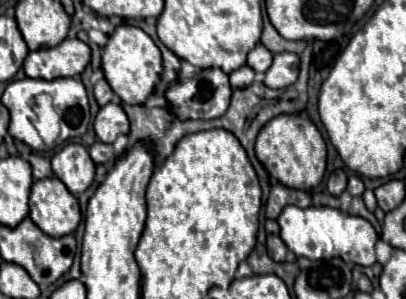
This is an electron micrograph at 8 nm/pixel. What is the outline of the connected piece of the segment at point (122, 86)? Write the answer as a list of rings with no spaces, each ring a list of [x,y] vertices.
[[[121,24],[115,28],[115,32],[109,36],[107,46],[103,48],[101,68],[105,72],[105,80],[125,104],[143,104],[159,80],[161,52],[151,36],[145,34],[141,28]]]

